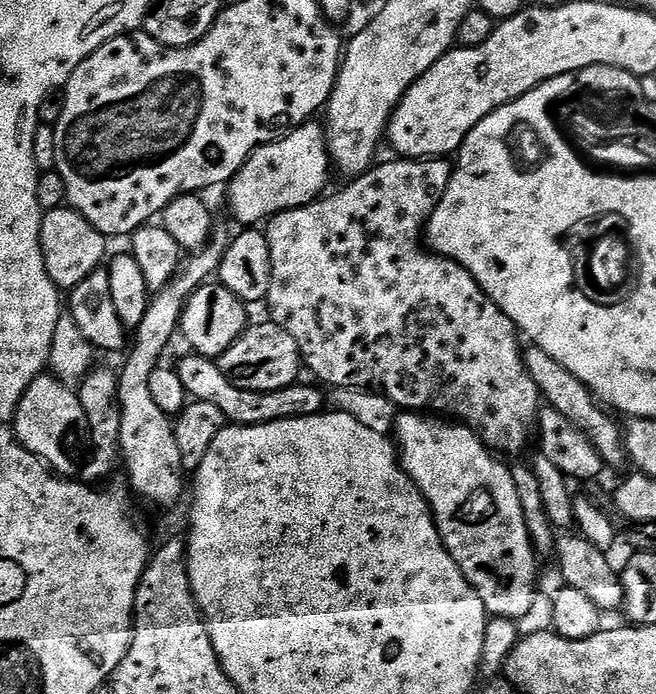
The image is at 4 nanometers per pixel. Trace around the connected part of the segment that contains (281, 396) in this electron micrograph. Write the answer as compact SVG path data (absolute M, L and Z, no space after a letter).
M188 354L188 357L178 364L178 371L182 378L182 386L186 386L192 400L210 402L210 406L218 406L218 410L222 410L225 421L236 426L289 420L292 416L316 416L326 408L324 396L319 392L321 389L311 388L310 385L304 384L305 382L297 382L291 384L289 388L273 392L238 390L238 386L231 384L226 374L222 374L219 363L207 356Z

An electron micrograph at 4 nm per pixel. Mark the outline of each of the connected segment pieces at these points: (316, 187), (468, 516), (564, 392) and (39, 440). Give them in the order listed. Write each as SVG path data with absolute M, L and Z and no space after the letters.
M309 122L289 132L283 140L276 140L273 144L267 144L257 148L252 156L242 167L240 172L227 185L228 208L232 211L234 219L240 226L256 226L261 222L267 222L279 212L301 208L307 204L313 204L315 200L325 195L324 187L328 184L328 175L333 175L332 160L328 157L328 141L326 133L319 123Z
M404 410L397 415L394 443L405 472L416 483L428 503L428 509L436 521L436 529L440 532L446 550L468 579L468 585L476 591L478 598L484 603L485 613L517 621L530 609L531 600L538 592L536 587L538 556L527 532L522 505L518 500L509 465L499 464L488 445L477 433L471 432L463 424L452 423L432 414L421 414L416 410Z
M525 347L522 355L524 368L528 371L529 378L536 384L543 403L549 408L558 410L558 414L566 414L566 418L570 418L570 422L574 422L574 426L578 426L578 430L582 430L582 434L586 434L586 438L590 438L590 442L598 450L598 454L609 469L620 468L626 464L621 427L618 424L616 426L615 422L607 416L609 413L593 399L588 387L578 378L574 378L574 374L570 374L570 370L566 370L566 366L554 362L554 358L550 358L550 354L546 354L541 348Z
M41 374L34 382L30 382L14 417L16 443L37 456L53 473L64 474L71 464L81 463L80 451L86 448L85 432L82 402L69 385L51 374Z

